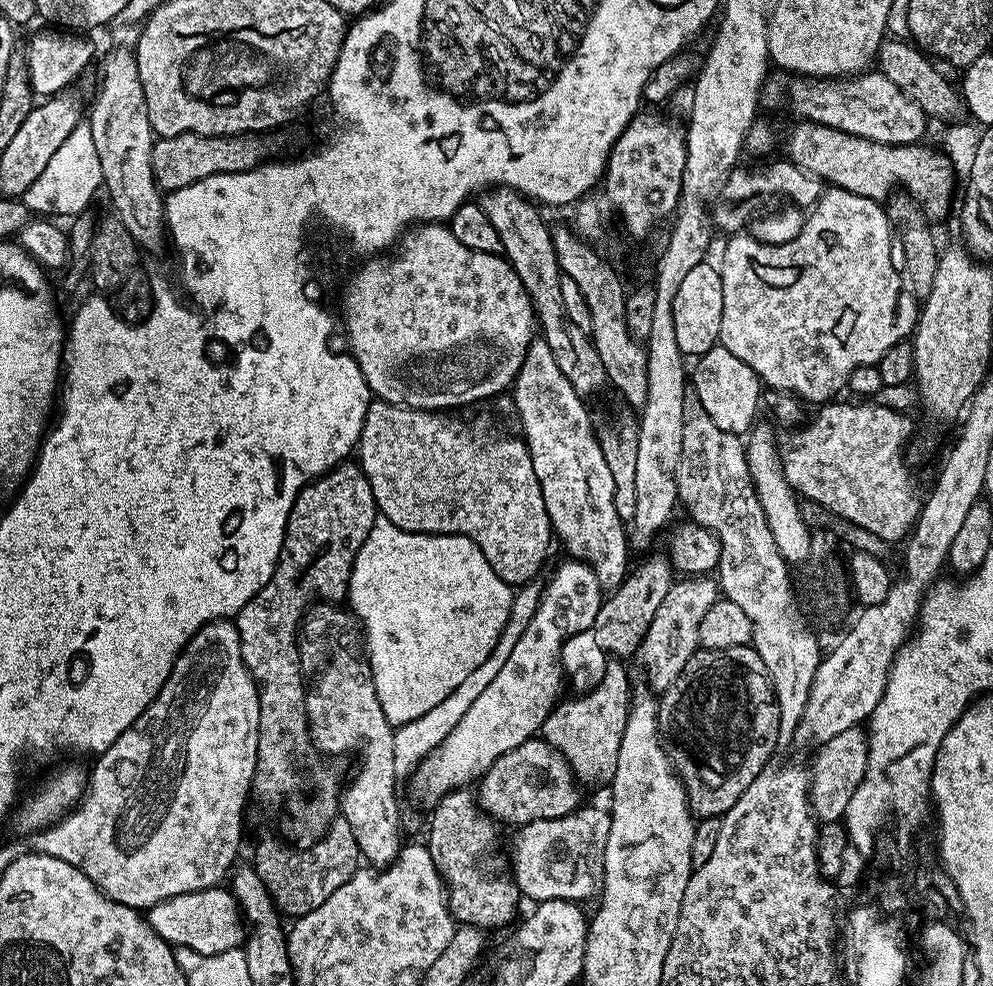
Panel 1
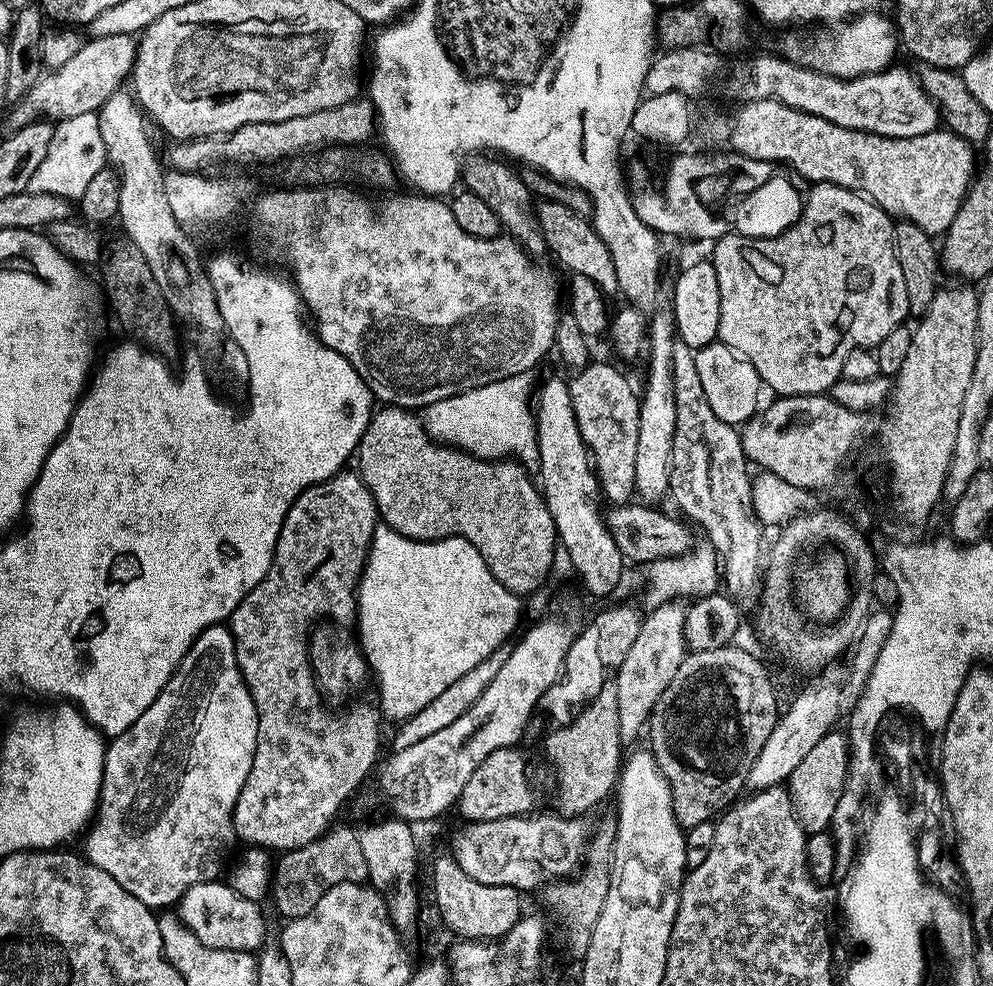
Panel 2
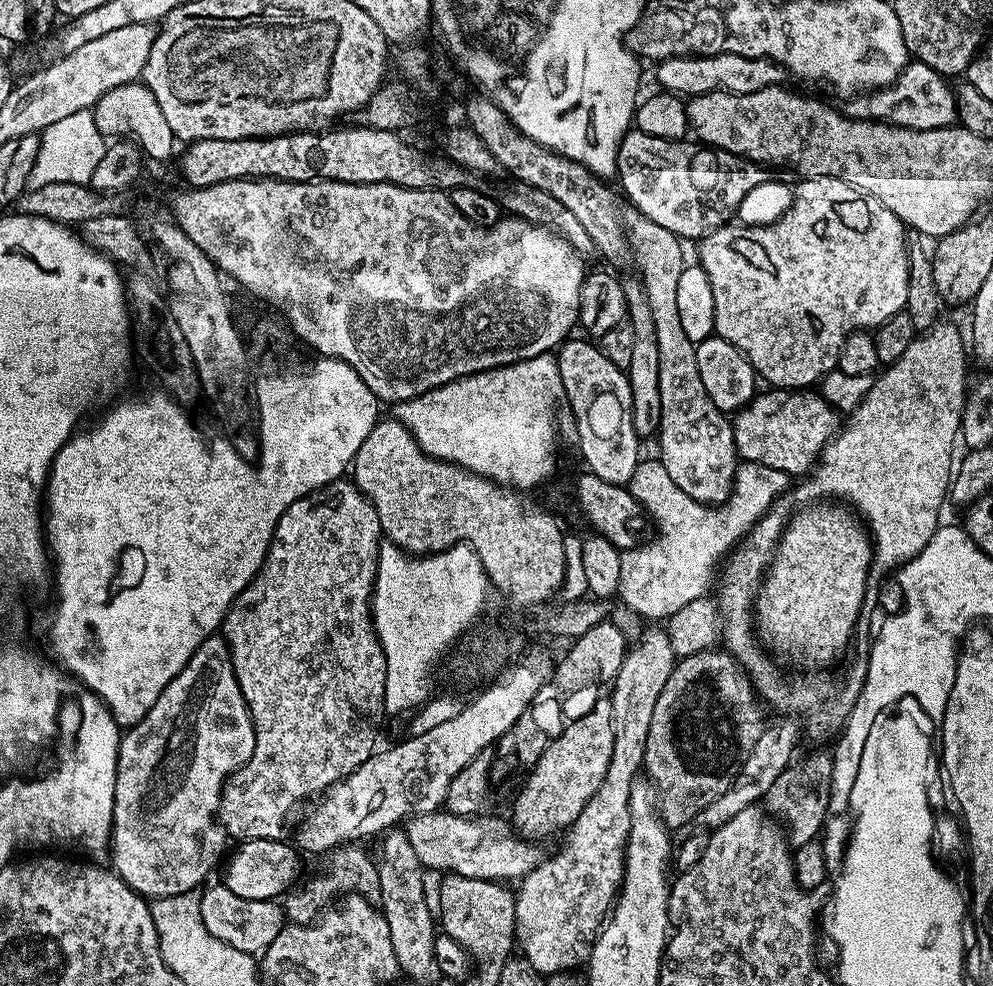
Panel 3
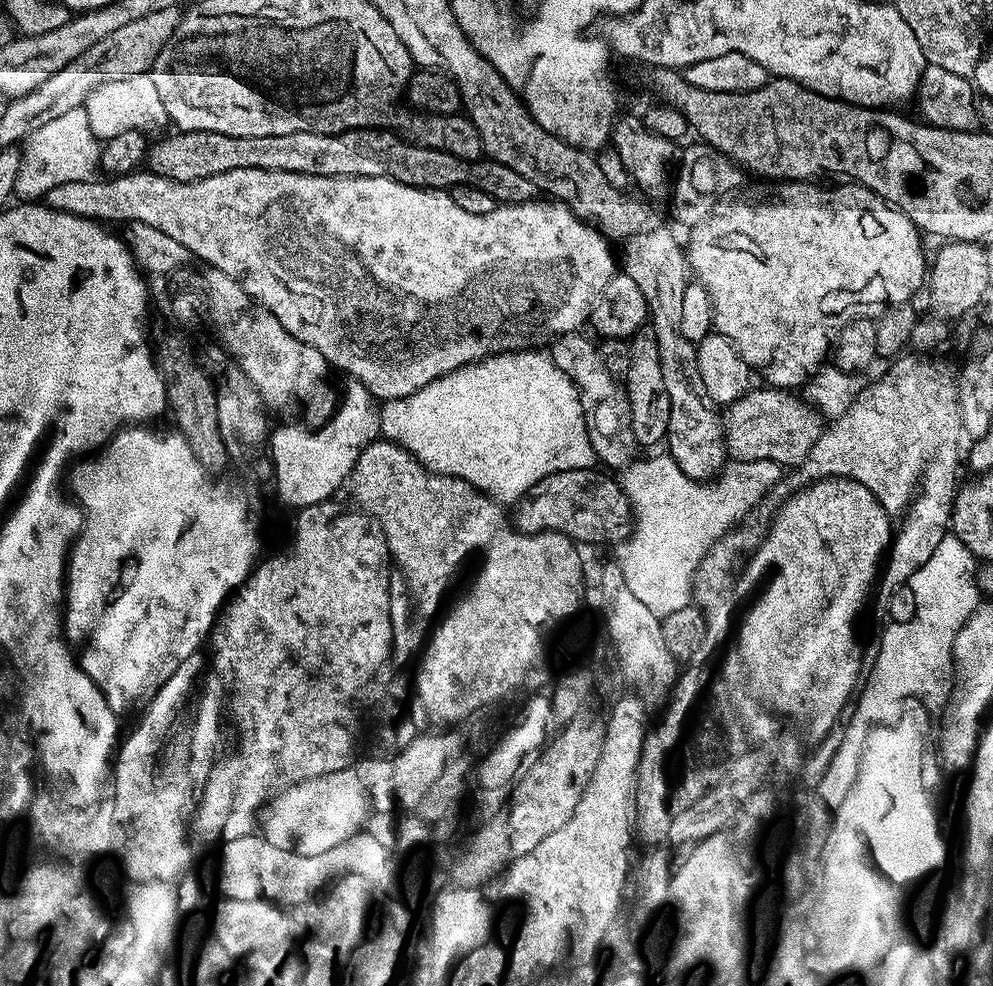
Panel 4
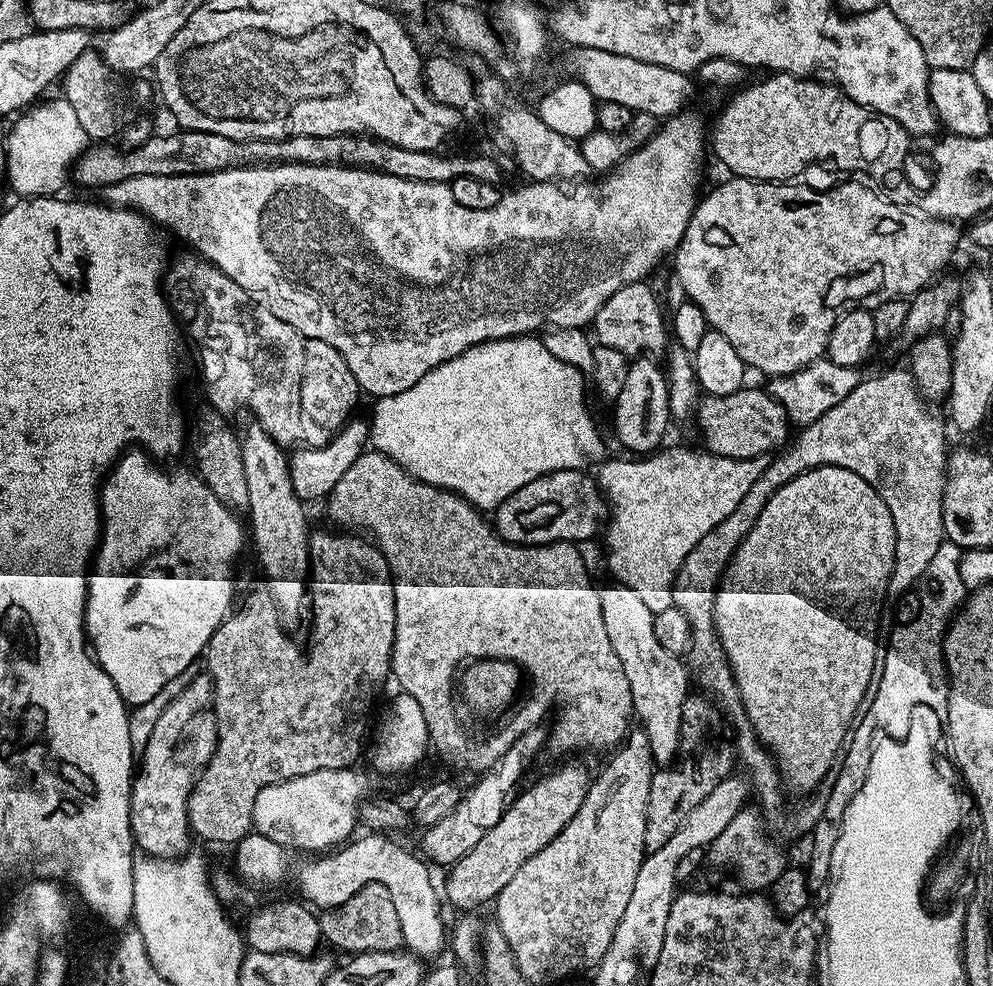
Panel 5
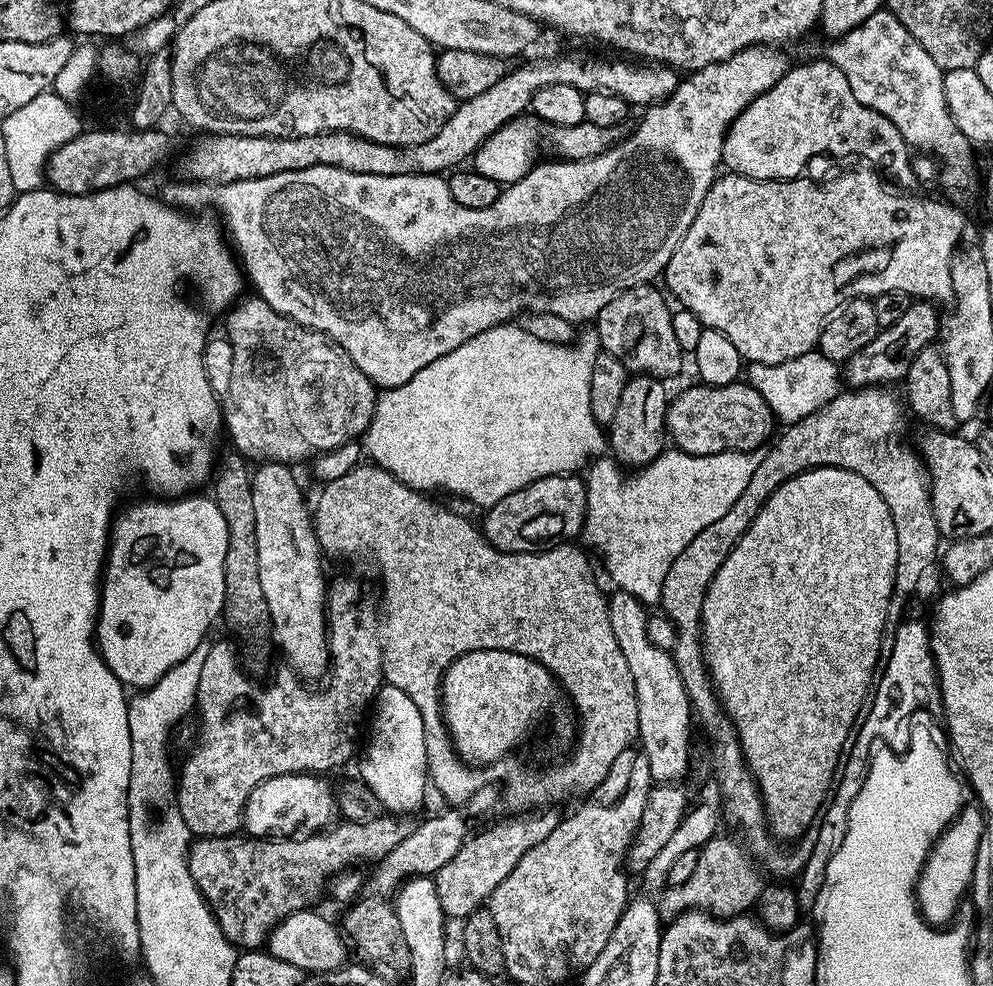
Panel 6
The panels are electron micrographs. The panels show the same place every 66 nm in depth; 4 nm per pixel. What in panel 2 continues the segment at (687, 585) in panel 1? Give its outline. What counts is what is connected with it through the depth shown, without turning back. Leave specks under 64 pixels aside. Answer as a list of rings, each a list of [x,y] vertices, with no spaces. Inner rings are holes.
[[[679,599],[651,609],[641,619],[638,639],[630,646],[626,658],[622,658],[619,668],[615,669],[618,734],[621,745],[632,746],[628,744],[645,735],[648,717],[651,716],[658,698],[662,698],[662,690],[666,690],[666,686],[670,686],[670,681],[674,679],[674,674],[678,674],[678,666],[682,666],[684,657],[689,651],[684,637],[687,613],[687,607]]]

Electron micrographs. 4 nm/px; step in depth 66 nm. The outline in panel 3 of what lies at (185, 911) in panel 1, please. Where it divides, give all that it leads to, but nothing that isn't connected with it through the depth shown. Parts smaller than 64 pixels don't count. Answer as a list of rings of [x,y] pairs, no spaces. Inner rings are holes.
[[[218,882],[213,888],[205,887],[200,892],[201,918],[206,930],[214,938],[226,942],[226,946],[234,946],[234,950],[242,950],[253,954],[262,954],[278,938],[278,934],[286,923],[283,907],[275,899],[251,901],[240,898],[234,891]]]

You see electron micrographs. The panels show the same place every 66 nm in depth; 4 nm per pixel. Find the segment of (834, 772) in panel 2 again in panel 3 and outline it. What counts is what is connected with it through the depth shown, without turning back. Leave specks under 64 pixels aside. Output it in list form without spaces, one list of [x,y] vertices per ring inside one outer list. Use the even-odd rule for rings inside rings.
[[[812,752],[808,760],[799,760],[789,764],[786,770],[782,770],[782,774],[778,774],[774,786],[770,786],[770,790],[765,794],[763,803],[769,813],[784,813],[782,824],[789,837],[816,838],[821,835],[833,791],[834,760],[829,753],[827,756],[824,752]]]

